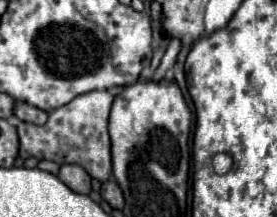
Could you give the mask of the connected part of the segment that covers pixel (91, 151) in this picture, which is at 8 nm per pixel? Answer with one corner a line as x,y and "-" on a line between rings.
89,91
83,95
77,95
67,105
55,109
49,113
49,119
45,125
33,125
33,123
17,123
19,129
19,157
37,157
37,159
49,159
59,165
65,163
77,163
81,165
93,179
107,181
111,173
111,143
107,137
107,119
111,111
111,103
115,99
115,93
111,91

